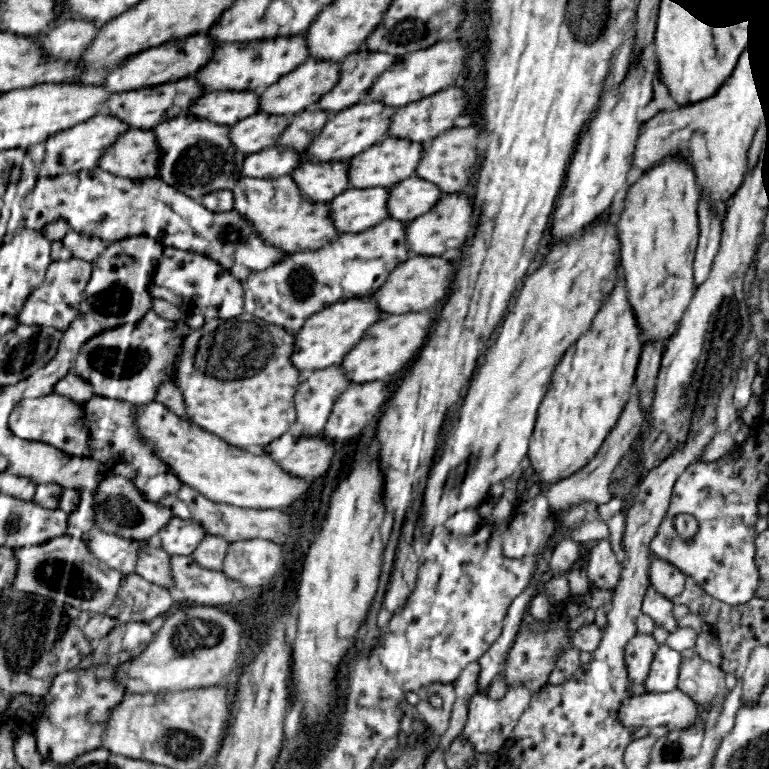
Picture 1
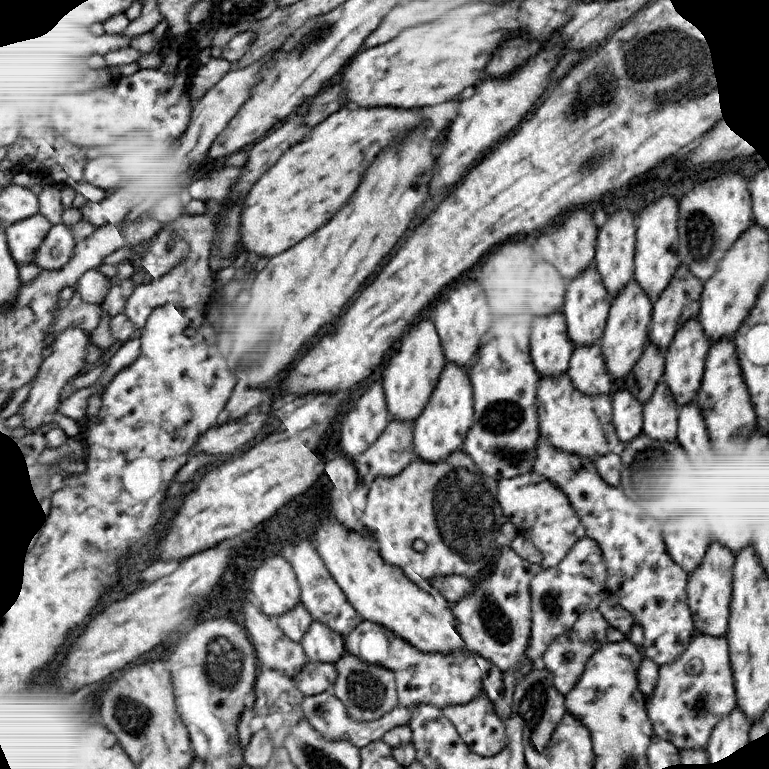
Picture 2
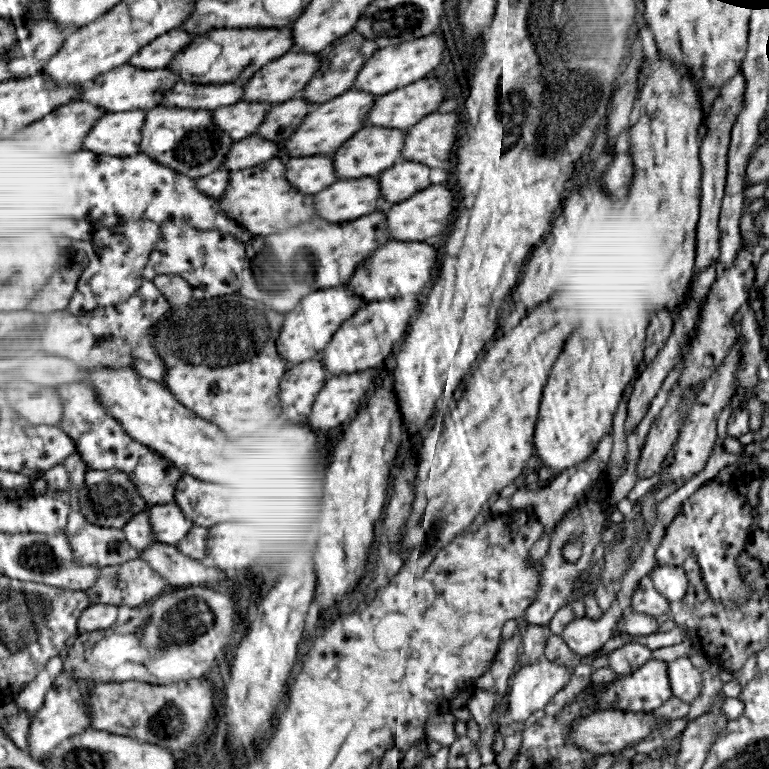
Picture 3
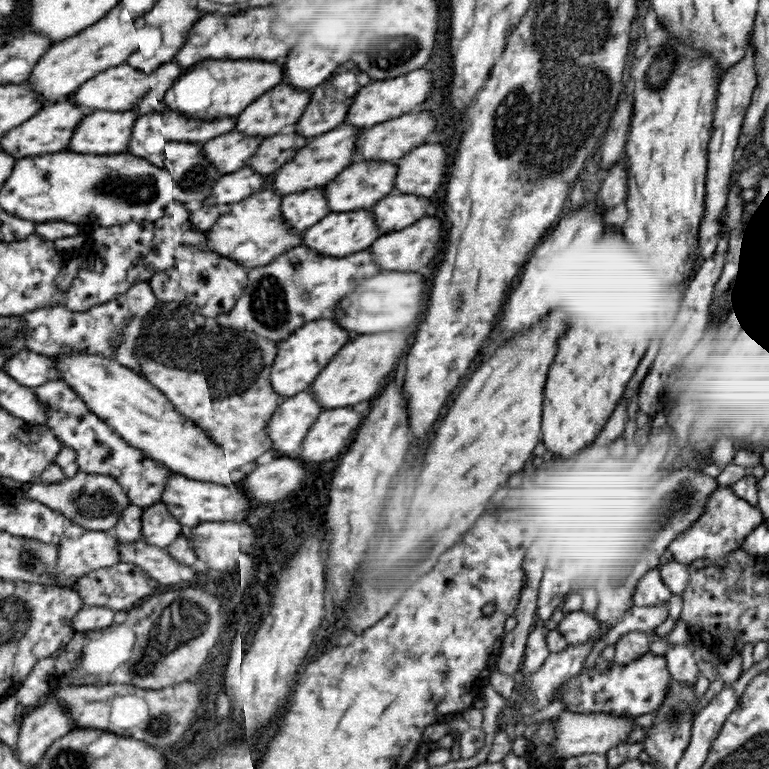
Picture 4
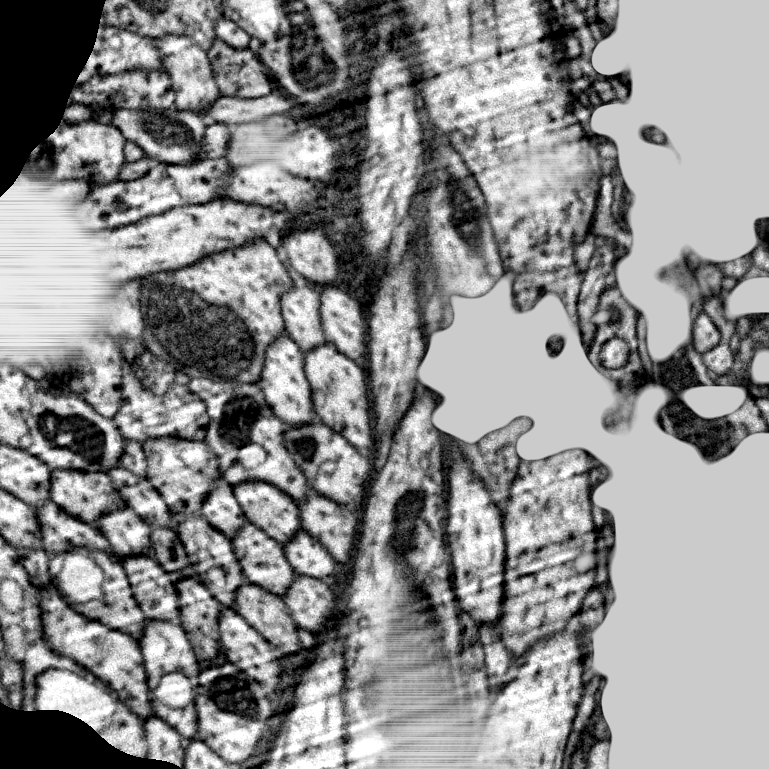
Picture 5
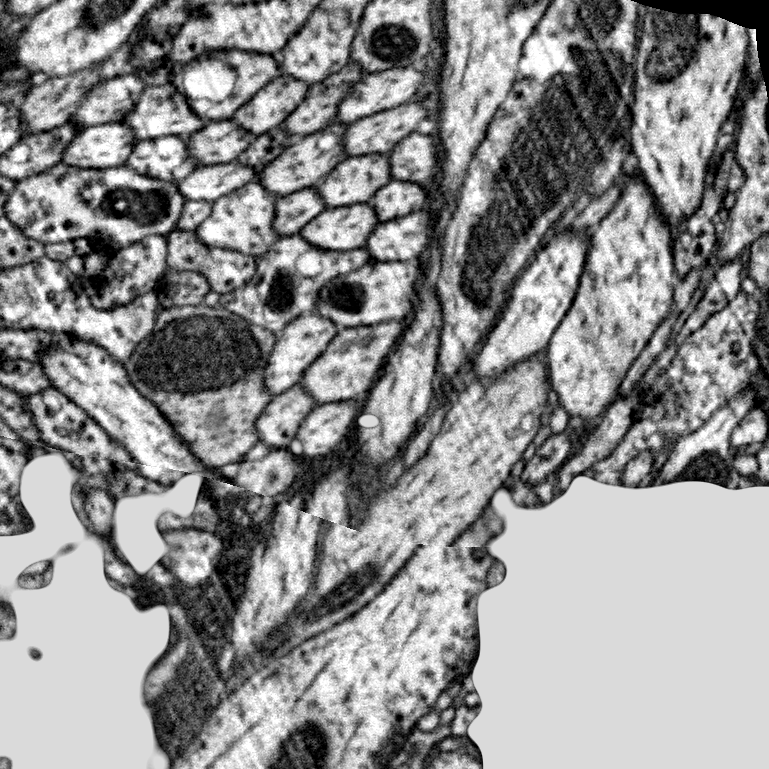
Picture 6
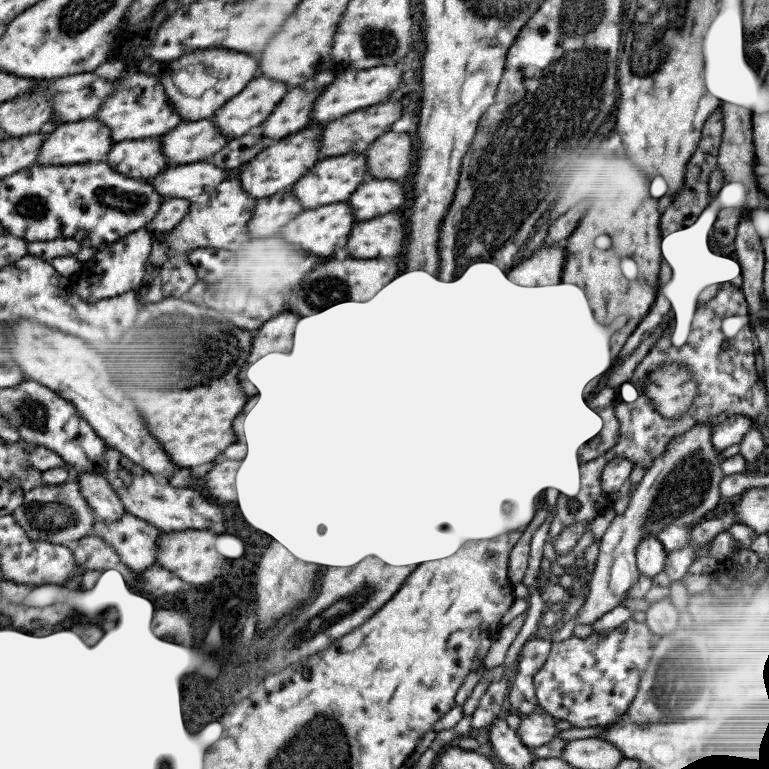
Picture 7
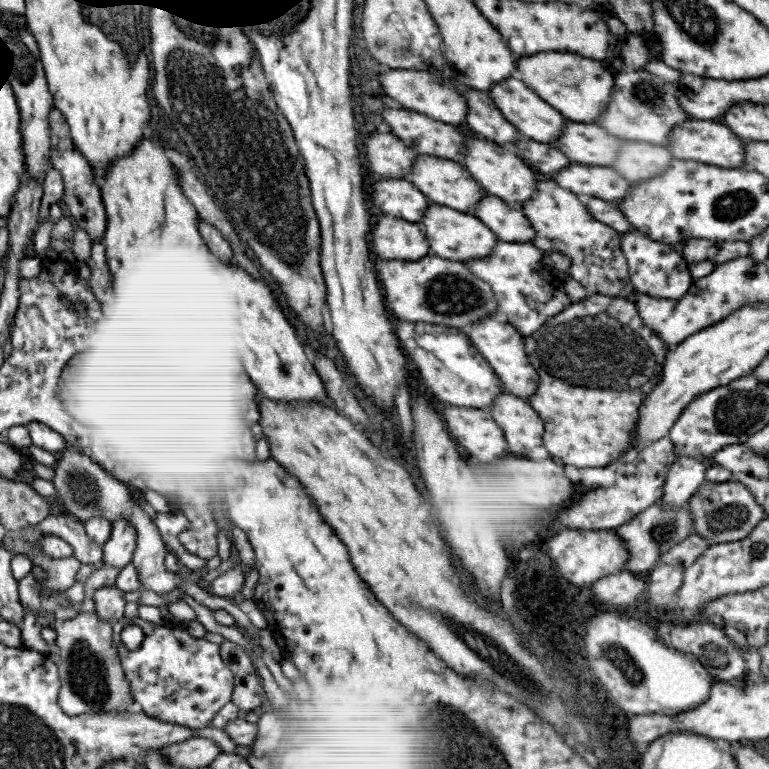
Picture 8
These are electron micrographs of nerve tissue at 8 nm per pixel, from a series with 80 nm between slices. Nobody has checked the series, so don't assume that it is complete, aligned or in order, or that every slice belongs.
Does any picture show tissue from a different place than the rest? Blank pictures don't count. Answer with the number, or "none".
none

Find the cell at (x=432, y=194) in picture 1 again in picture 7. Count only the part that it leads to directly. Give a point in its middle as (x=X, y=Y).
(x=371, y=200)

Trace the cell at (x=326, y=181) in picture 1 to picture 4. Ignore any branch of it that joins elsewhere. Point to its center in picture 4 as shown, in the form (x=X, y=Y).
(x=305, y=209)

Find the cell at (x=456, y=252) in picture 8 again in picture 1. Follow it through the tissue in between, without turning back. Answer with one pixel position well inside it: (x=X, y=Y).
(x=357, y=210)

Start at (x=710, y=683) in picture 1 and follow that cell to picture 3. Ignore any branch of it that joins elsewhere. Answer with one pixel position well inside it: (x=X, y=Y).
(x=687, y=683)

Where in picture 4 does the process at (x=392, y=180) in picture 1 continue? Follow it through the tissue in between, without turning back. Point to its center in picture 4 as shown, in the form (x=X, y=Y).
(x=360, y=187)

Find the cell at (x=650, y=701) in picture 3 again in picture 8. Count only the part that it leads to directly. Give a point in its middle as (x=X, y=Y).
(x=181, y=680)

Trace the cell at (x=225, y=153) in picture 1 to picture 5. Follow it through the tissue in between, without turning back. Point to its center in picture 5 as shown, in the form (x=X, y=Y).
(x=89, y=496)

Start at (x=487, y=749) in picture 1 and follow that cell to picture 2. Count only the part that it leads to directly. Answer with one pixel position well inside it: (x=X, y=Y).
(x=39, y=408)

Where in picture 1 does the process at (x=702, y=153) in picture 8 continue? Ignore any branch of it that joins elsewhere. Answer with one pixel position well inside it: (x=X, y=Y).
(x=135, y=156)

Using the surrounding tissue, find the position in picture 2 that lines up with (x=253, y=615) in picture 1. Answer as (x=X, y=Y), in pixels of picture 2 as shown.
(x=221, y=596)

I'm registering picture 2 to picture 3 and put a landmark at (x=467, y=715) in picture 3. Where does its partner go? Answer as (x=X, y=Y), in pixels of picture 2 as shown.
(x=67, y=423)

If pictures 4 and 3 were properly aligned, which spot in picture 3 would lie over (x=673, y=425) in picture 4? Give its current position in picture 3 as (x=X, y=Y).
(x=669, y=426)

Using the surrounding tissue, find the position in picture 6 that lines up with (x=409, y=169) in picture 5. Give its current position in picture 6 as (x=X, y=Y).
(x=297, y=586)

